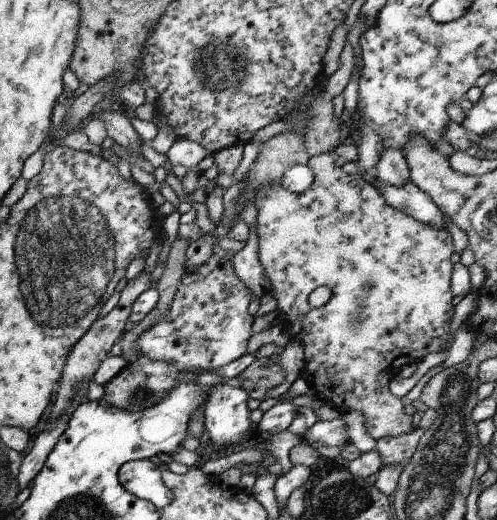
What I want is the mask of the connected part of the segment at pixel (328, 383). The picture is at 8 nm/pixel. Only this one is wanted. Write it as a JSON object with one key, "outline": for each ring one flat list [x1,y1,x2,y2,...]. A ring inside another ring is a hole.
{"outline":[[341,143,330,152,323,152,316,156,311,156,306,166,311,170,313,179,305,191,291,193,283,189,279,184,269,188,260,188,254,195,254,207,256,208,256,236,258,241,257,259,262,267,264,276,269,284,268,299,266,302,275,303,276,313,281,315,283,323,299,323,299,331,295,333,294,341,302,345,304,353,304,375,308,377,314,389,314,396,320,403,329,406,343,405,345,409,359,411,364,417,363,427,369,437,375,441,382,437,396,438,404,433,411,433,414,429,412,416,403,412,401,400,389,392,388,382,397,375,401,365,416,363,420,357,427,353,437,353,437,351,446,351,453,341,453,335,449,333,449,321,453,315,454,306,451,304,453,297,450,290,450,277,452,274,452,264,449,260,451,253,454,252,452,237,445,230,422,224,414,220,410,215,391,207,385,203,382,195,376,187,365,181,361,173,348,175,341,170,344,161,354,160,358,157,355,143],[327,285,331,289,329,300,318,308,311,308,306,302,307,295,319,287]]}

